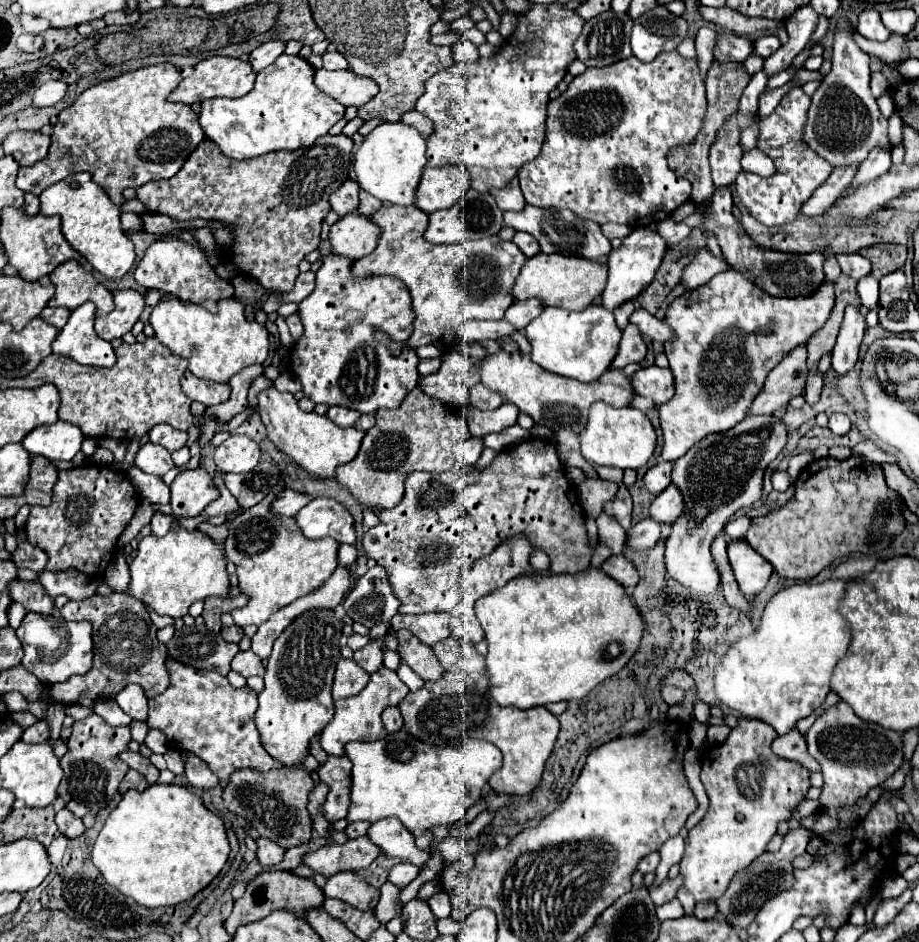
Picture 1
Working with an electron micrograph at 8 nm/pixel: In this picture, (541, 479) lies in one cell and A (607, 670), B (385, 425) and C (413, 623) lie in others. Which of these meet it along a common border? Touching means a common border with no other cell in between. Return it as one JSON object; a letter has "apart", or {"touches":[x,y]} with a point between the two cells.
{"A":{"touches":[570,573]},"B":{"touches":[405,482]},"C":{"touches":[411,614]}}

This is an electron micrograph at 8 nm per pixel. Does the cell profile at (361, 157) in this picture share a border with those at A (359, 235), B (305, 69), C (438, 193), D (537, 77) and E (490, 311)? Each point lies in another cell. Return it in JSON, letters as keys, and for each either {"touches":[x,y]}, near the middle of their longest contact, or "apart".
{"A":"apart","B":"apart","C":{"touches":[417,184]},"D":{"touches":[426,150]},"E":{"touches":[403,205]}}

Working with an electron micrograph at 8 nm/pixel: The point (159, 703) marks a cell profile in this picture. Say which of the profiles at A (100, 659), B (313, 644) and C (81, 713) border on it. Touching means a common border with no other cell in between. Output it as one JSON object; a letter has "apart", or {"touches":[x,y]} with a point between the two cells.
{"A":{"touches":[169,680]},"B":{"touches":[259,732]},"C":"apart"}

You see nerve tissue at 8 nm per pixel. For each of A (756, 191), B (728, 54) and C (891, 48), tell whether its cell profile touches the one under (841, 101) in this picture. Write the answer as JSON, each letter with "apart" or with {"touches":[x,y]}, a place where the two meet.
{"A":{"touches":[805,141]},"B":"apart","C":{"touches":[859,47]}}

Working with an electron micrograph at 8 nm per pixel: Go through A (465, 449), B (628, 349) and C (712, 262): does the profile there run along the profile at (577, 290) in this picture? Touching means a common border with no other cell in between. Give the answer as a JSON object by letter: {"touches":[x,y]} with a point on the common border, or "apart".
{"A":"apart","B":"apart","C":"apart"}

